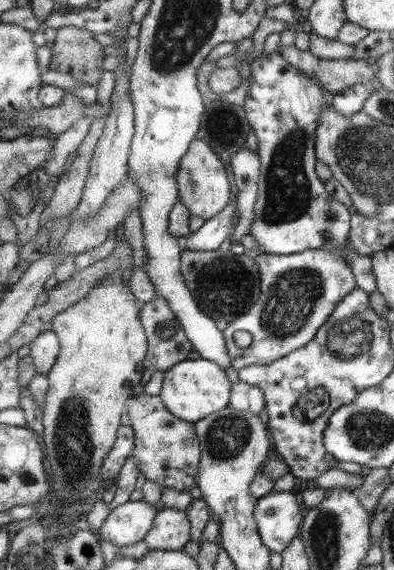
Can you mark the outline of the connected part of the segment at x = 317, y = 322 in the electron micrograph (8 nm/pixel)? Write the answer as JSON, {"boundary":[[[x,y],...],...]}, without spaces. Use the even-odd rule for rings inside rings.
{"boundary":[[[327,242],[321,249],[307,250],[293,255],[261,253],[256,257],[256,262],[259,264],[262,277],[261,295],[257,303],[244,316],[237,317],[224,330],[227,349],[233,359],[233,367],[237,370],[255,364],[269,365],[287,357],[295,350],[304,348],[315,339],[321,327],[337,309],[337,305],[357,287],[355,273],[349,266],[349,262],[339,254],[339,249],[333,242]],[[237,331],[247,331],[253,337],[252,343],[246,348],[237,347],[235,343]]]}

